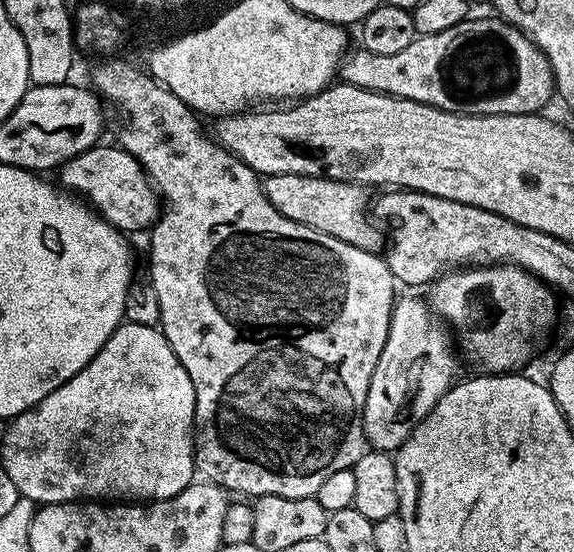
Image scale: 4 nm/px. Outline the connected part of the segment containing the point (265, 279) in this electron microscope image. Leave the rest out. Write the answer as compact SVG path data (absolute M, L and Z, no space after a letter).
M101 59L96 62L97 66L93 69L92 88L98 97L106 106L109 105L117 112L117 137L122 149L126 149L131 156L143 167L143 171L149 176L149 182L153 184L153 189L159 198L160 213L157 221L153 225L149 237L149 277L153 280L153 293L157 296L157 313L161 316L159 328L164 333L167 343L175 351L175 355L179 359L179 363L183 363L183 371L187 371L187 375L191 375L191 383L195 387L195 411L197 419L195 422L196 432L199 434L199 465L203 470L204 476L213 484L221 486L222 489L233 495L244 495L249 499L256 499L263 495L283 495L283 499L303 499L304 497L316 497L319 487L326 481L330 475L335 475L335 471L343 471L344 469L352 469L355 462L367 452L367 442L365 440L365 400L367 399L367 391L369 390L369 380L375 371L375 363L379 363L379 355L383 351L383 343L387 343L387 335L389 334L389 319L393 314L393 306L395 304L395 296L393 297L393 288L395 282L391 275L391 267L387 267L384 256L377 253L368 253L359 247L355 247L351 243L343 243L343 239L335 239L331 235L323 235L319 231L315 231L311 227L307 227L303 223L295 223L291 219L287 219L283 215L279 215L279 211L275 211L275 207L271 207L271 203L265 195L262 178L251 167L247 167L247 163L243 163L233 153L228 151L219 144L212 136L209 137L201 130L198 114L187 107L187 103L183 103L183 99L179 99L165 85L160 85L144 68L136 69L129 61L117 61L121 59Z

